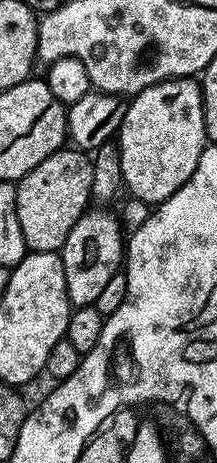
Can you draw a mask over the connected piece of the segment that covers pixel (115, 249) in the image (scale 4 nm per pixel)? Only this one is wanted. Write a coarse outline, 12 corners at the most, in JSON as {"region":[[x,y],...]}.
{"region":[[88,209],[62,249],[72,308],[90,307],[125,259],[125,232]]}

